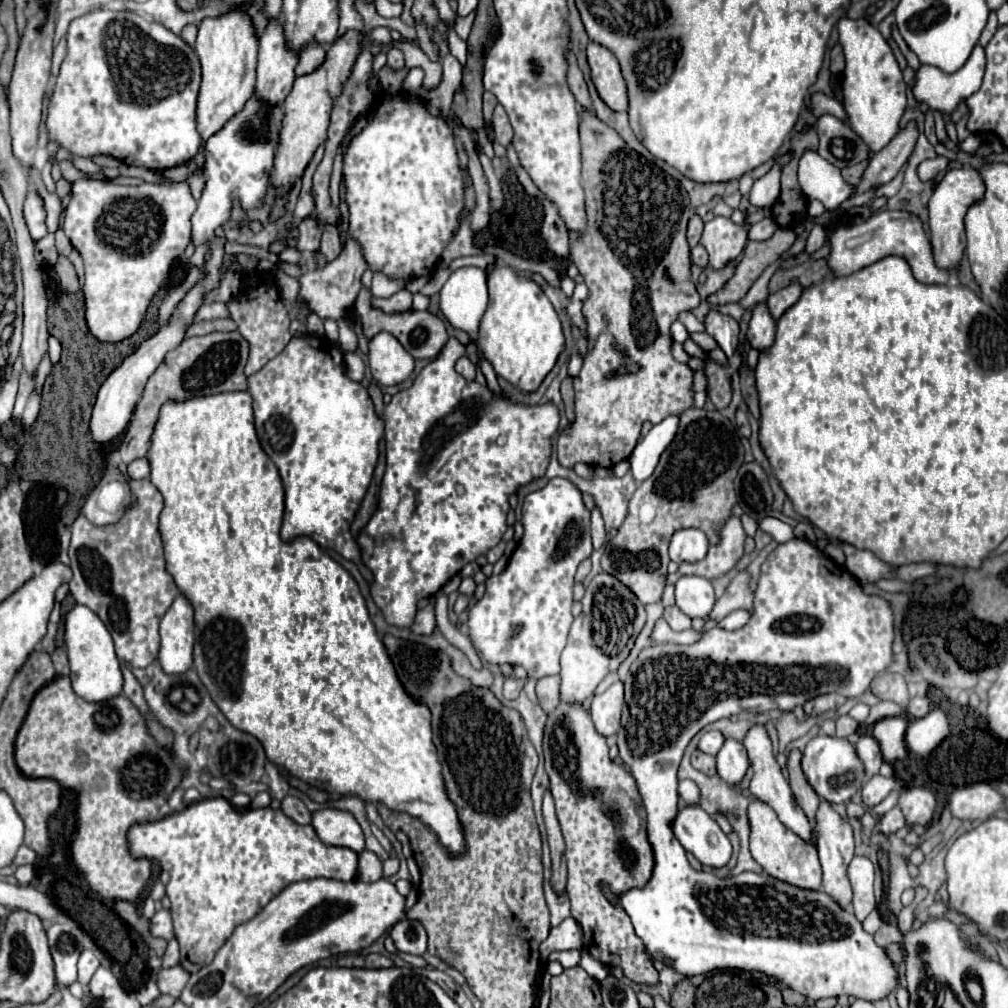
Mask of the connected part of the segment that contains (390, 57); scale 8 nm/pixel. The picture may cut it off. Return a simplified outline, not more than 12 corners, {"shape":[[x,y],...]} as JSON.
{"shape":[[399,48],[387,52],[387,66],[393,70],[405,66]]}

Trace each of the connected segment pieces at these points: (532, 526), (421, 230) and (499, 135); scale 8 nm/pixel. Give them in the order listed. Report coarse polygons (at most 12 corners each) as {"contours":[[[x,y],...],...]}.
{"contours":[[[565,478],[467,610],[485,662],[559,674],[589,510]],[[381,94],[343,156],[369,270],[431,276],[459,230],[455,136]],[[501,104],[495,106],[491,124],[495,142],[509,146],[513,140],[509,116]]]}

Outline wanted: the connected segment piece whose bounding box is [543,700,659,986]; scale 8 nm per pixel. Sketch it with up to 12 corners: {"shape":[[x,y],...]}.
{"shape":[[579,702],[543,754],[587,950],[631,982],[659,972],[615,896],[655,856],[635,778]]}

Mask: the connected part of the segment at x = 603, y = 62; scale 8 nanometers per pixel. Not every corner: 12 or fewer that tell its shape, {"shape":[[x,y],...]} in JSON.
{"shape":[[589,42],[587,62],[601,100],[627,110],[617,58]]}

